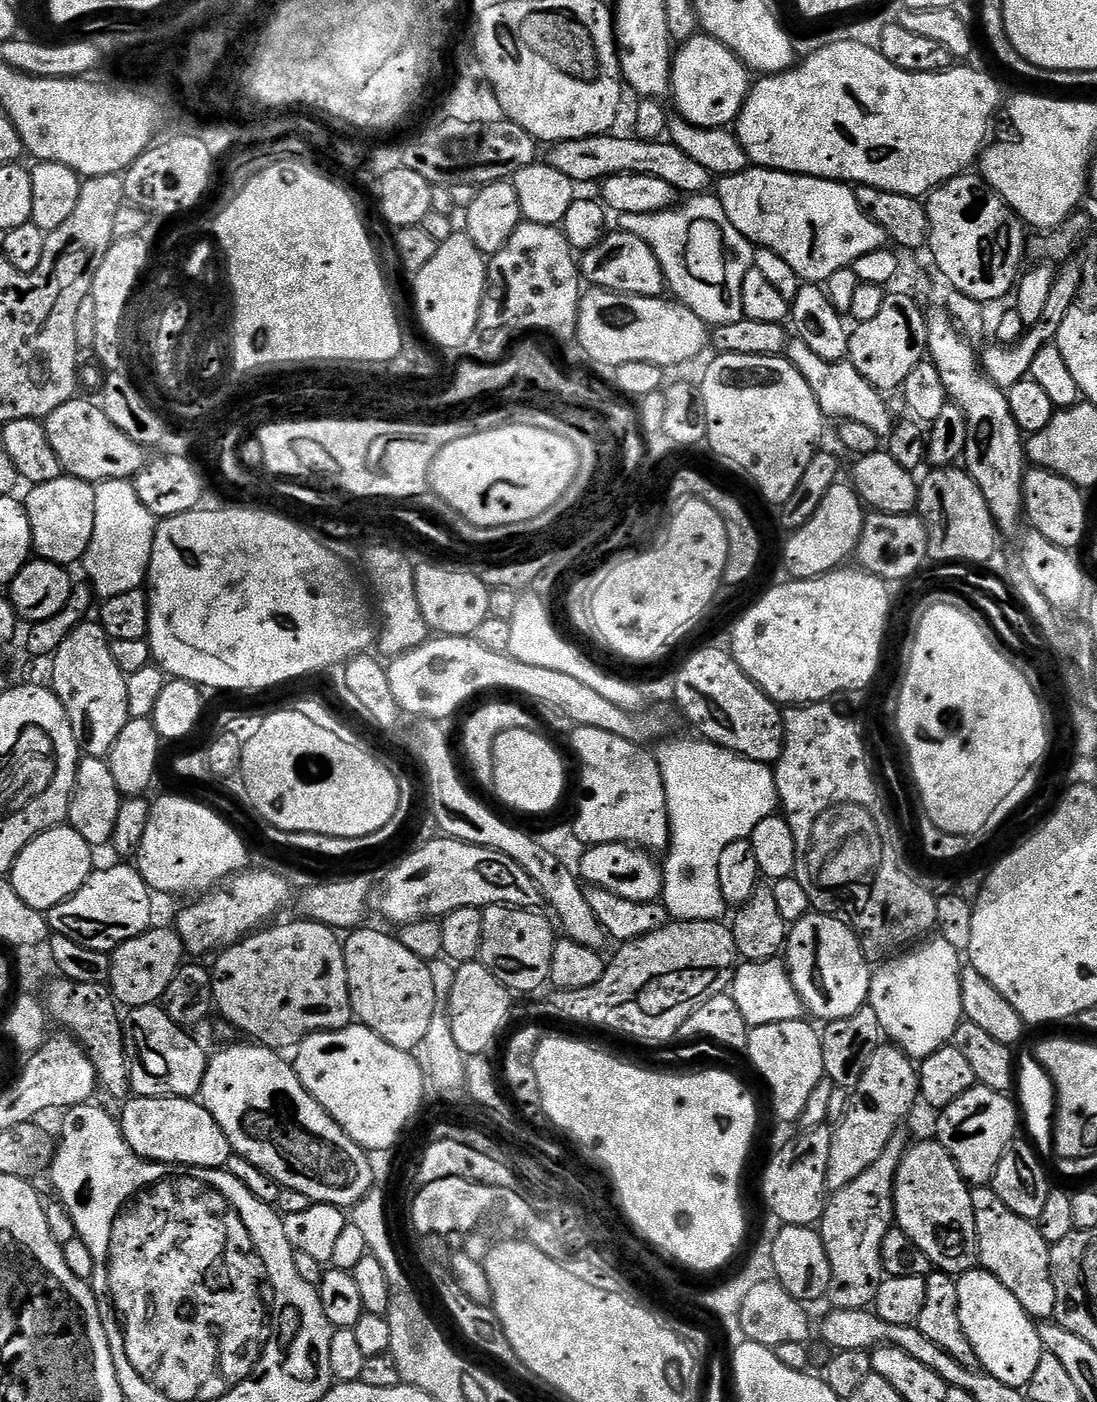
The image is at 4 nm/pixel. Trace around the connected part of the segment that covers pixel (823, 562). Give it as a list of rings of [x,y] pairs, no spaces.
[[[837,482],[826,490],[822,506],[814,510],[814,518],[806,522],[797,532],[791,533],[784,544],[784,568],[793,580],[813,580],[827,572],[834,572],[845,563],[844,560],[856,551],[856,543],[864,529],[866,508],[856,493],[855,487],[848,482]]]

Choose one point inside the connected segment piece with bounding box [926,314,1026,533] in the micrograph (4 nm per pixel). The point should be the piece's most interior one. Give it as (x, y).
(994, 455)

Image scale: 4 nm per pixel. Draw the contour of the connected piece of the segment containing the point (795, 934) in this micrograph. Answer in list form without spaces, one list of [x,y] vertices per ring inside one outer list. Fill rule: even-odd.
[[[811,911],[788,929],[786,941],[786,967],[788,976],[802,998],[807,1015],[817,1016],[820,1022],[850,1018],[854,1010],[868,1003],[868,991],[873,969],[864,956],[860,939],[850,926],[838,918]]]

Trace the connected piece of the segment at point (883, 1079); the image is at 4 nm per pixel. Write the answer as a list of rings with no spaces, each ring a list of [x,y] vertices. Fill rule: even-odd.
[[[882,1046],[870,1058],[862,1082],[854,1089],[854,1098],[849,1099],[848,1109],[842,1119],[832,1128],[830,1142],[830,1166],[826,1166],[826,1182],[829,1193],[850,1186],[858,1174],[870,1170],[878,1158],[890,1146],[890,1142],[901,1131],[900,1123],[918,1104],[920,1074],[917,1065],[905,1052],[895,1046]]]

